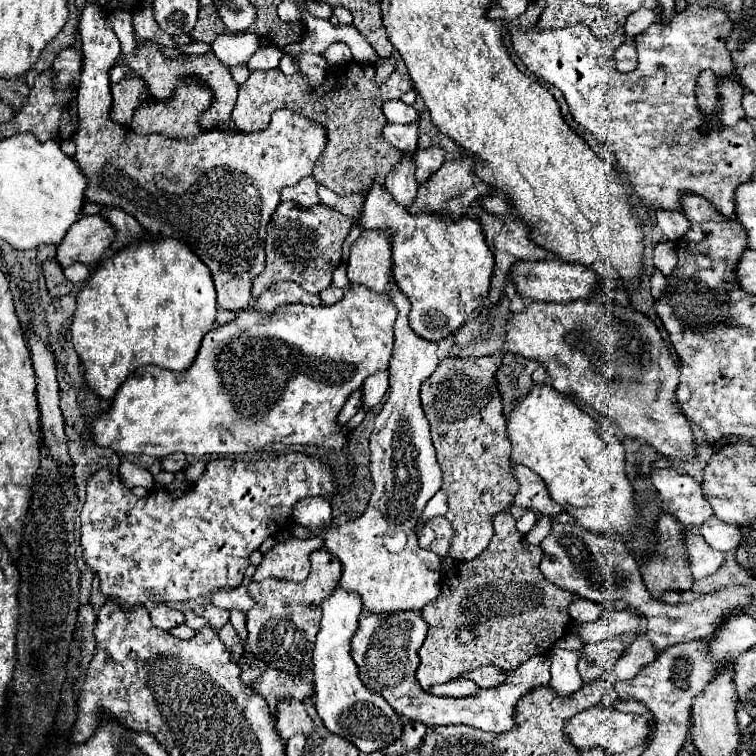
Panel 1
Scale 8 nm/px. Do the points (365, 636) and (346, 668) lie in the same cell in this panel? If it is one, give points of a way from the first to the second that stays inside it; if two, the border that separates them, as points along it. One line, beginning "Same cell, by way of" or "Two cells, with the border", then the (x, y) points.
Two cells, with the border (363, 612), (359, 618), (358, 630), (354, 633), (351, 640), (351, 656), (358, 666), (362, 683), (372, 693), (381, 695), (402, 718)

